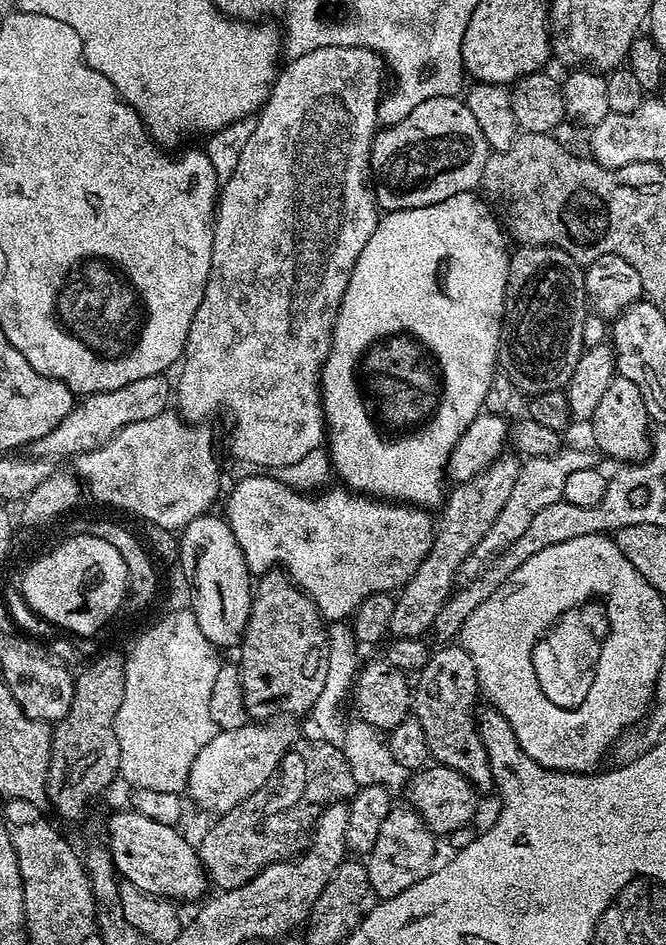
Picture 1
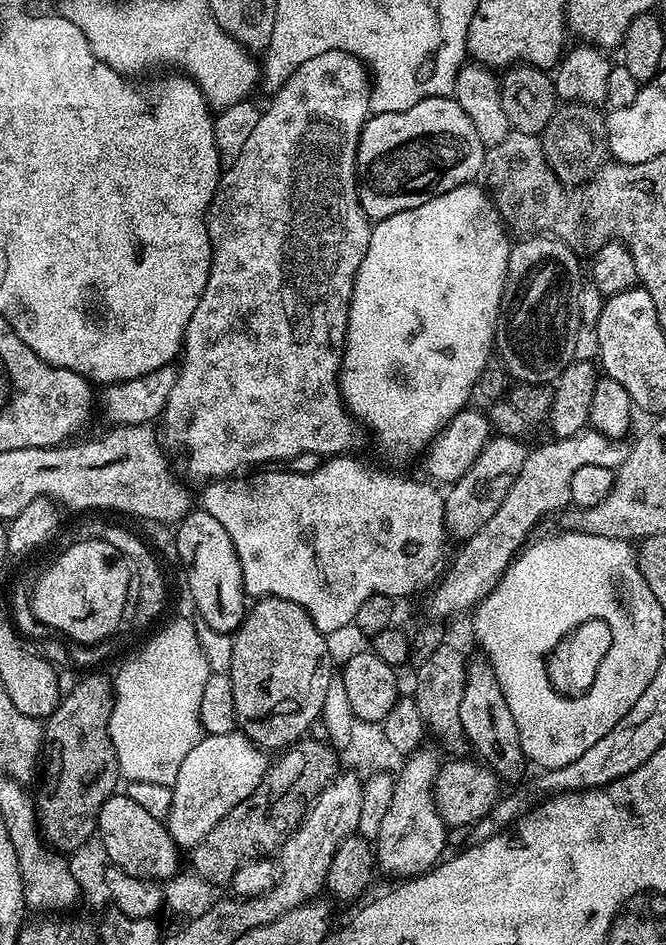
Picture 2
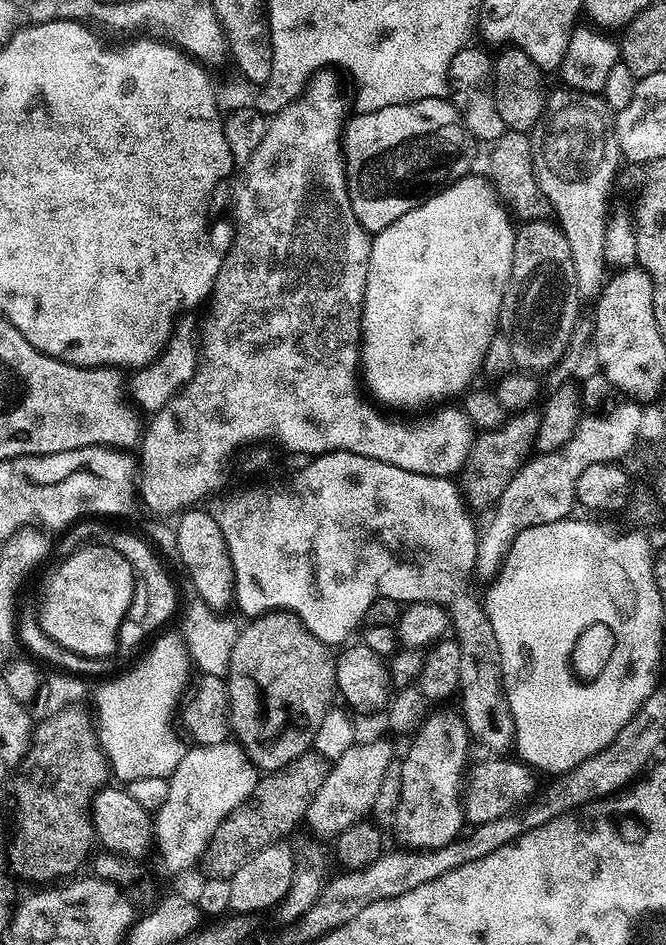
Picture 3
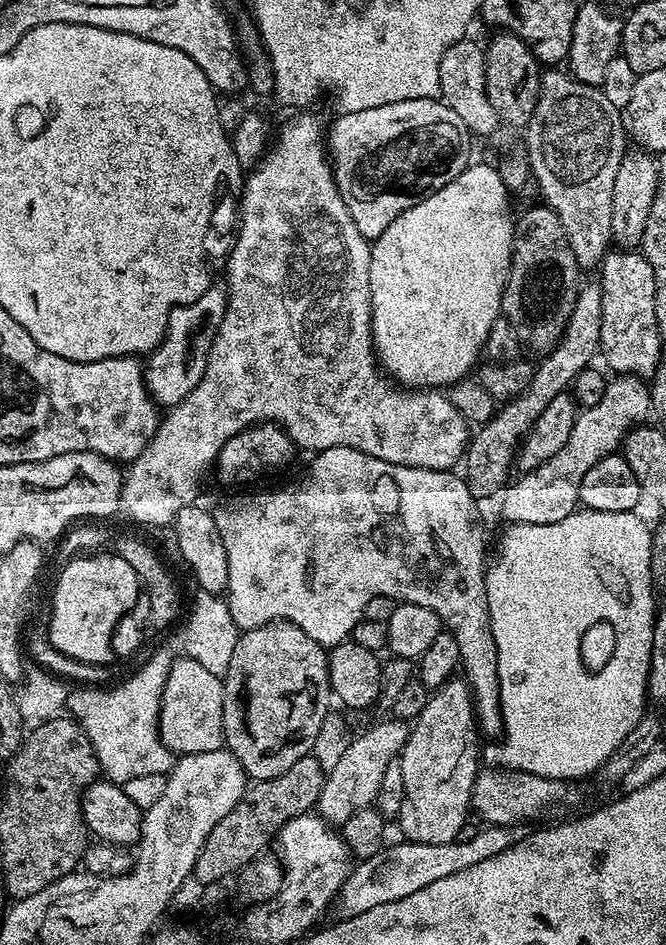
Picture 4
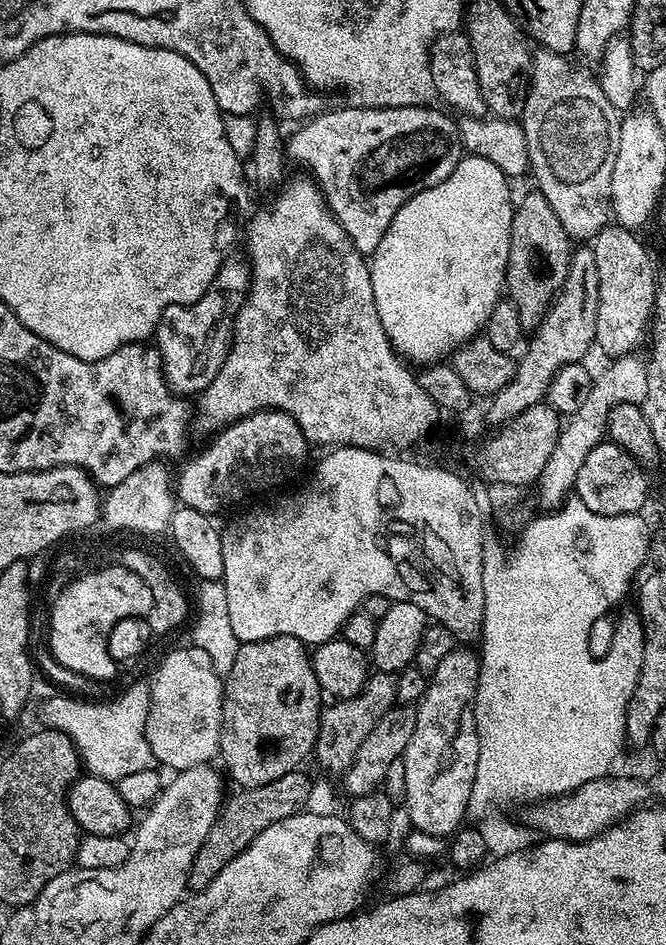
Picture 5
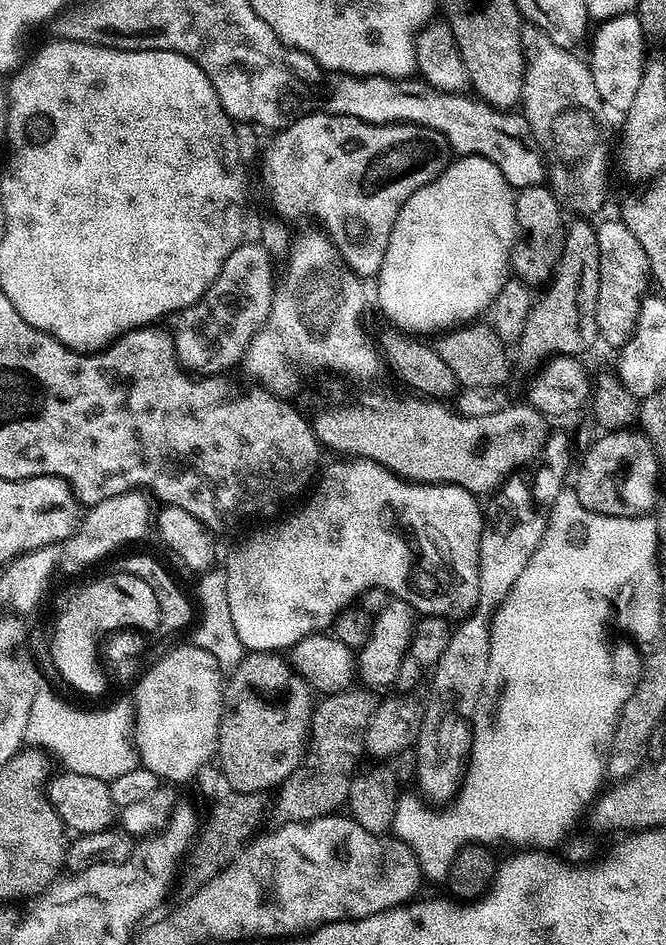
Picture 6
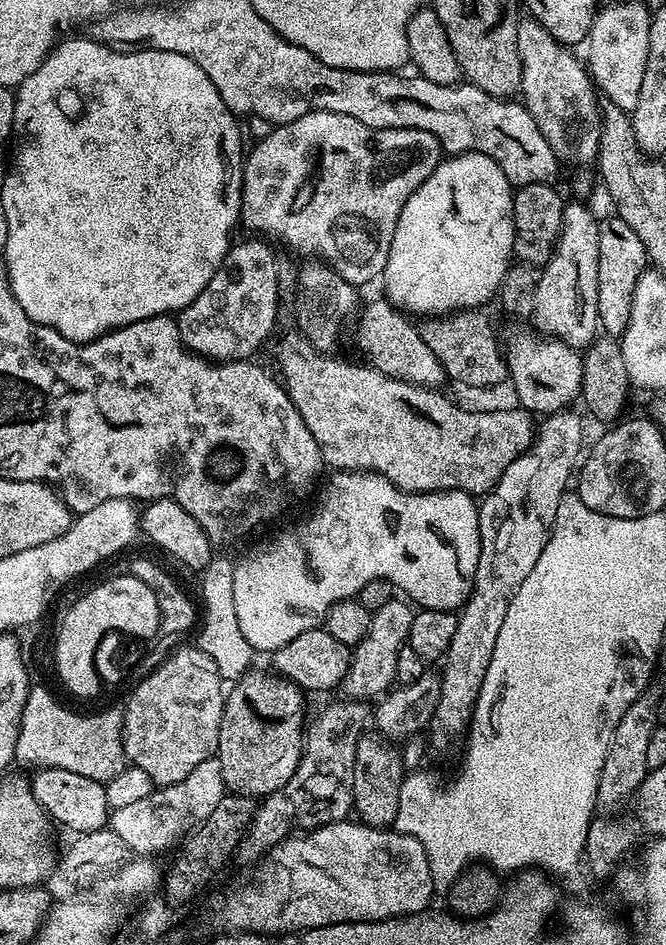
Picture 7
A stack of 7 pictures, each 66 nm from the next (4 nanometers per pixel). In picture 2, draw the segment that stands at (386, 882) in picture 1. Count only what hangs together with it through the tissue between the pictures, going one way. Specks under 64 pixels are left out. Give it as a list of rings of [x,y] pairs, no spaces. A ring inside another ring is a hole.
[[[428,747],[417,748],[405,759],[408,761],[401,766],[400,773],[395,773],[394,798],[390,798],[390,806],[382,818],[382,830],[378,830],[374,838],[376,863],[381,873],[389,872],[392,876],[400,875],[400,878],[423,876],[441,863],[445,855],[444,843],[448,840],[449,829],[436,808],[434,795],[442,758]]]

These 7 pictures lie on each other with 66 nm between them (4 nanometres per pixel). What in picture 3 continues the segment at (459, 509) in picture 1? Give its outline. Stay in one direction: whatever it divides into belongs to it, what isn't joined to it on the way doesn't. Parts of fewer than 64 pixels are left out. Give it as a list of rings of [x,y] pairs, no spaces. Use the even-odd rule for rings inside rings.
[[[529,410],[509,415],[501,428],[489,432],[481,431],[473,439],[470,454],[458,473],[461,497],[471,509],[486,510],[500,500],[506,486],[510,486],[510,478],[514,478],[514,474],[518,474],[525,460],[533,455],[539,429],[540,412]]]

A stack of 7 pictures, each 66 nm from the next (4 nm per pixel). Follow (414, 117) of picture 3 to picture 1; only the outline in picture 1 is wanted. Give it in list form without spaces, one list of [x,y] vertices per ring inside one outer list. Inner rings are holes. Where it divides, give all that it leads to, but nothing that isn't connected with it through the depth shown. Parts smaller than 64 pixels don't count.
[[[455,96],[426,98],[426,102],[406,114],[402,122],[381,127],[376,133],[368,159],[376,203],[385,213],[401,212],[407,208],[425,208],[446,198],[454,198],[454,194],[479,189],[489,155],[486,138],[482,138],[482,130],[463,99]]]

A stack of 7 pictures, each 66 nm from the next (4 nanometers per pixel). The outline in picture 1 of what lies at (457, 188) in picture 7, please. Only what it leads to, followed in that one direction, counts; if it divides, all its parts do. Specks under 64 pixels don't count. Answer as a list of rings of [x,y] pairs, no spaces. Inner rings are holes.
[[[475,191],[463,192],[425,208],[407,208],[381,215],[374,234],[370,234],[370,242],[366,242],[362,254],[358,254],[358,262],[354,262],[354,270],[332,327],[332,345],[320,371],[319,390],[320,403],[324,406],[326,452],[332,471],[336,476],[340,475],[339,483],[343,487],[357,494],[371,494],[389,502],[411,504],[425,510],[432,510],[437,503],[436,508],[442,500],[440,479],[445,479],[449,456],[470,422],[483,411],[486,392],[498,368],[510,248],[504,245],[506,232],[497,213],[476,195]]]

